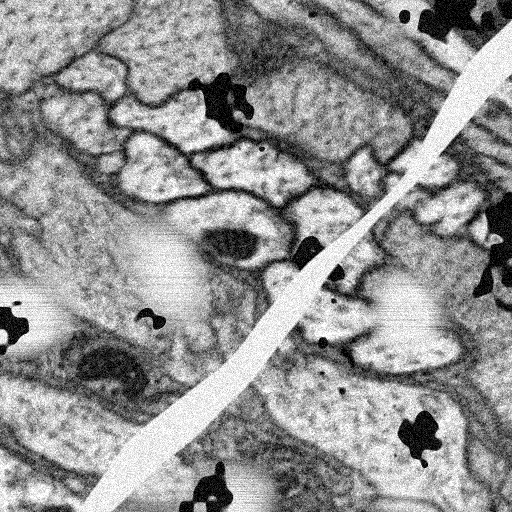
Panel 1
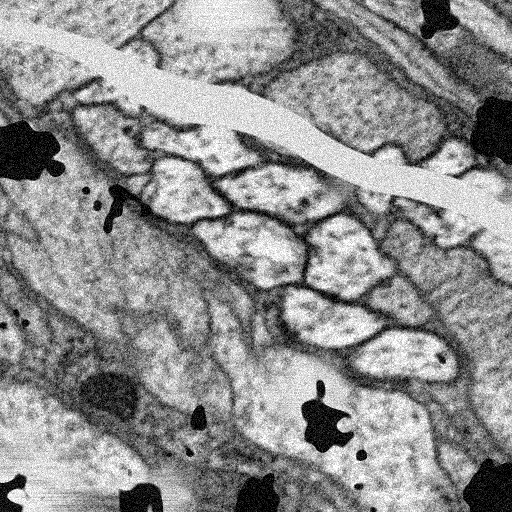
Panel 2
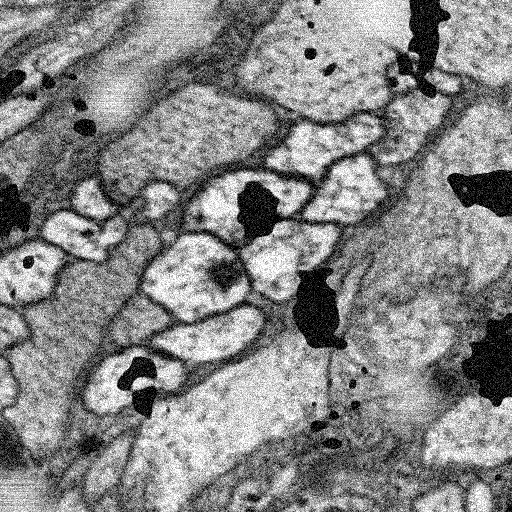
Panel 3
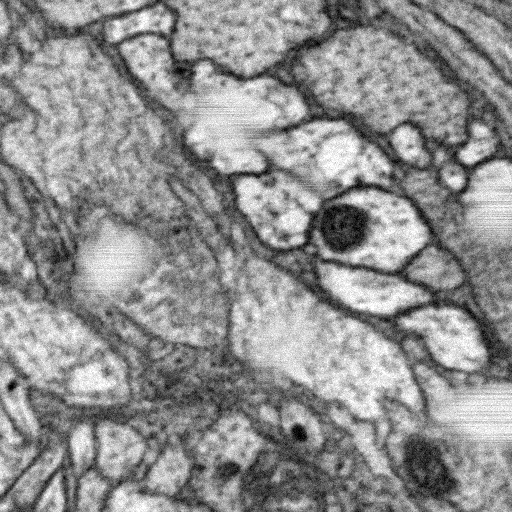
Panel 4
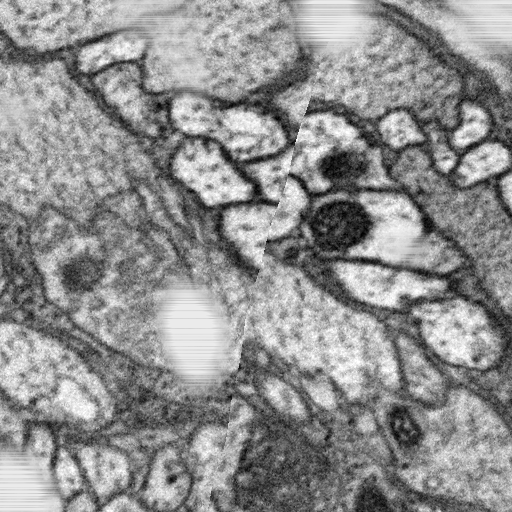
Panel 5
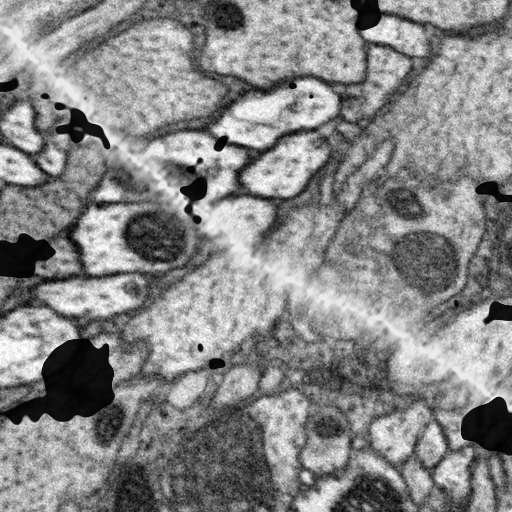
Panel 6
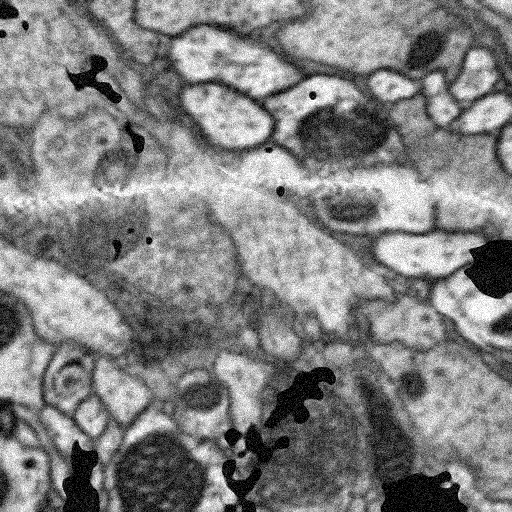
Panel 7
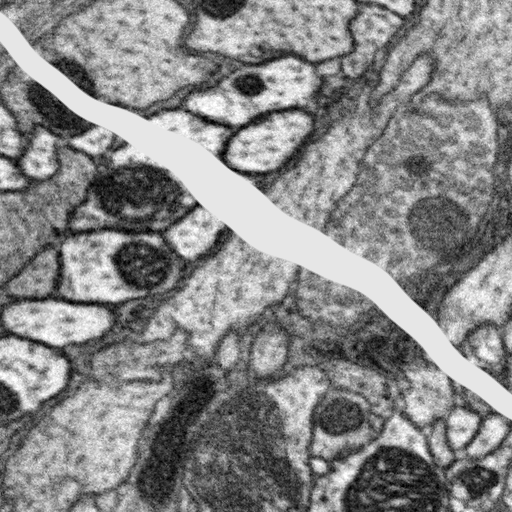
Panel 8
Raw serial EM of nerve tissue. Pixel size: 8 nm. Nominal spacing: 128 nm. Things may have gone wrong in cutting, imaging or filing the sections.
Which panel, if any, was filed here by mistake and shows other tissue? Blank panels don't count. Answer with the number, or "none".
none

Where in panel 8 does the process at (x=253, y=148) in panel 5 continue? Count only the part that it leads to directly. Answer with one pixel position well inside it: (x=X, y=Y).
(x=286, y=84)

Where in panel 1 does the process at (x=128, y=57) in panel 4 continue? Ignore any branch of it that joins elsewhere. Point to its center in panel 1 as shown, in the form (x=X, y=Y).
(x=82, y=119)

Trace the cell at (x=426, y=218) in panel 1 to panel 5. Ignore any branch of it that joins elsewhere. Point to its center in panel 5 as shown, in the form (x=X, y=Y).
(x=489, y=159)

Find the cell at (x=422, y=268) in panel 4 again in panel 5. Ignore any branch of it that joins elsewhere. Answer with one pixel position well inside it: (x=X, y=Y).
(x=435, y=253)

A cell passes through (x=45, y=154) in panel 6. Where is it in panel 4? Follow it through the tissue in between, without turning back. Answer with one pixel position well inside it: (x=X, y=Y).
(x=452, y=175)

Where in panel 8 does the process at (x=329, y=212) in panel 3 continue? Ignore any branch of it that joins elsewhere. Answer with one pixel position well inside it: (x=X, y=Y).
(x=260, y=148)

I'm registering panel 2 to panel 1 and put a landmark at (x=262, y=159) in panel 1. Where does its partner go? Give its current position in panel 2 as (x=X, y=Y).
(x=268, y=183)

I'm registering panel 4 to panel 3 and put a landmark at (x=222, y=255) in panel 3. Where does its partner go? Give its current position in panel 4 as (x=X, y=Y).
(x=333, y=206)

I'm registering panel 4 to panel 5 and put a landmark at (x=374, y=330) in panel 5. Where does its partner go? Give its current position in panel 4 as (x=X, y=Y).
(x=387, y=338)

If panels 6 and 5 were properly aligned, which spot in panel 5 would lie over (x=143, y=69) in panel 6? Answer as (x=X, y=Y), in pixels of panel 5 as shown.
(x=379, y=49)

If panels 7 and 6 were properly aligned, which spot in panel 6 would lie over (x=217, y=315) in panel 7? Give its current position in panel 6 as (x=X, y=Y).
(x=304, y=339)

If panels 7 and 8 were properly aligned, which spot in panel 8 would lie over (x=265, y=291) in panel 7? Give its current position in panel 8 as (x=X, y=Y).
(x=273, y=328)

